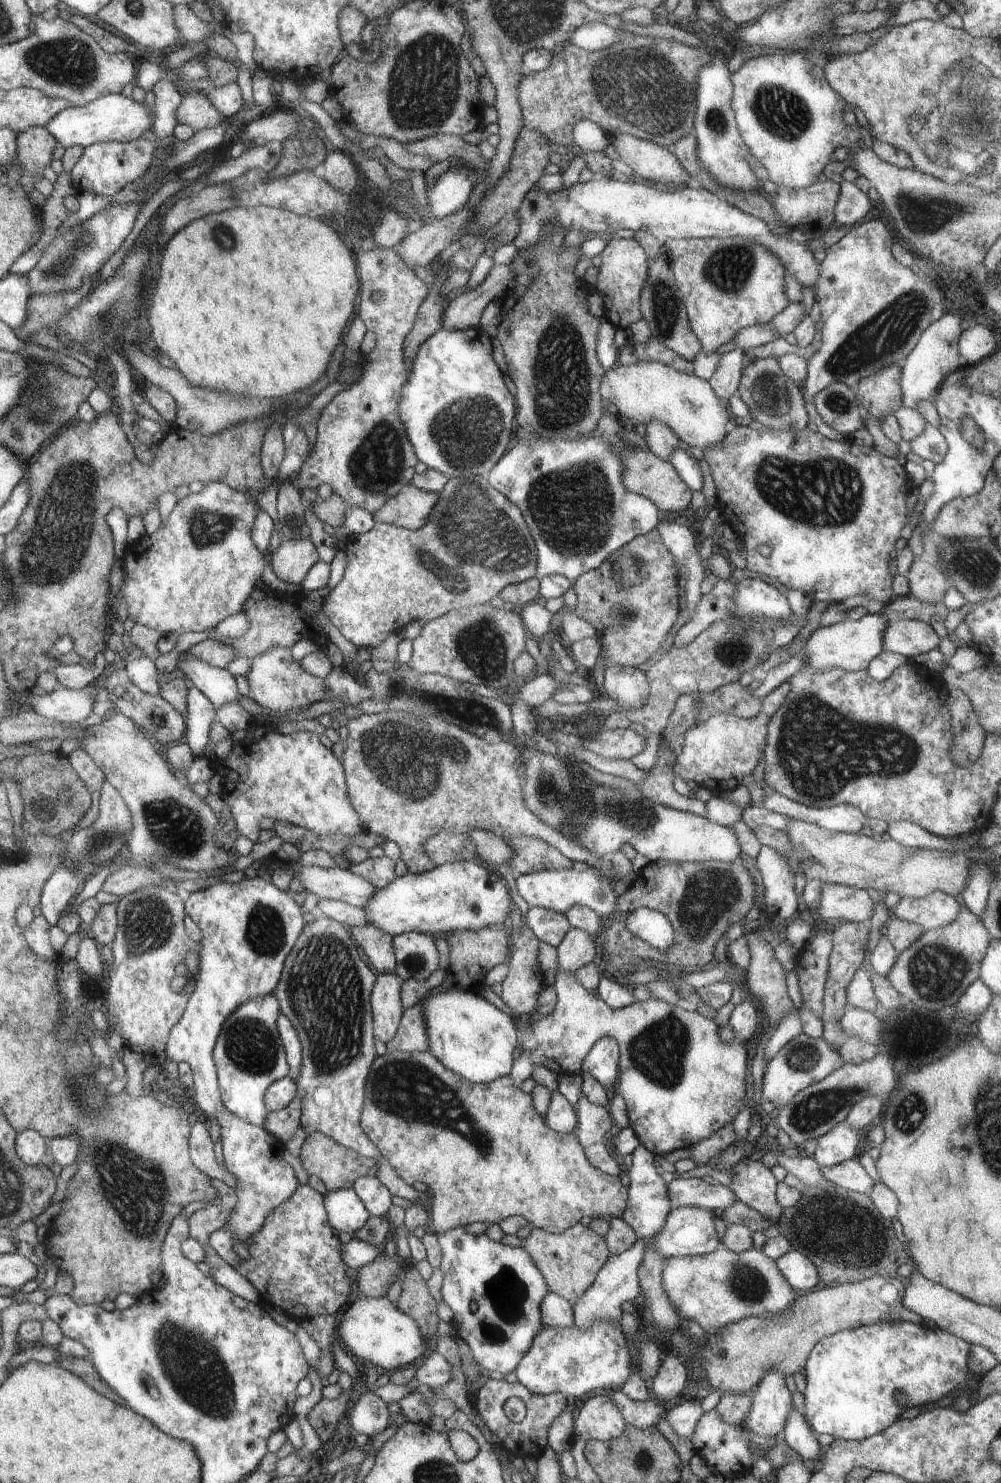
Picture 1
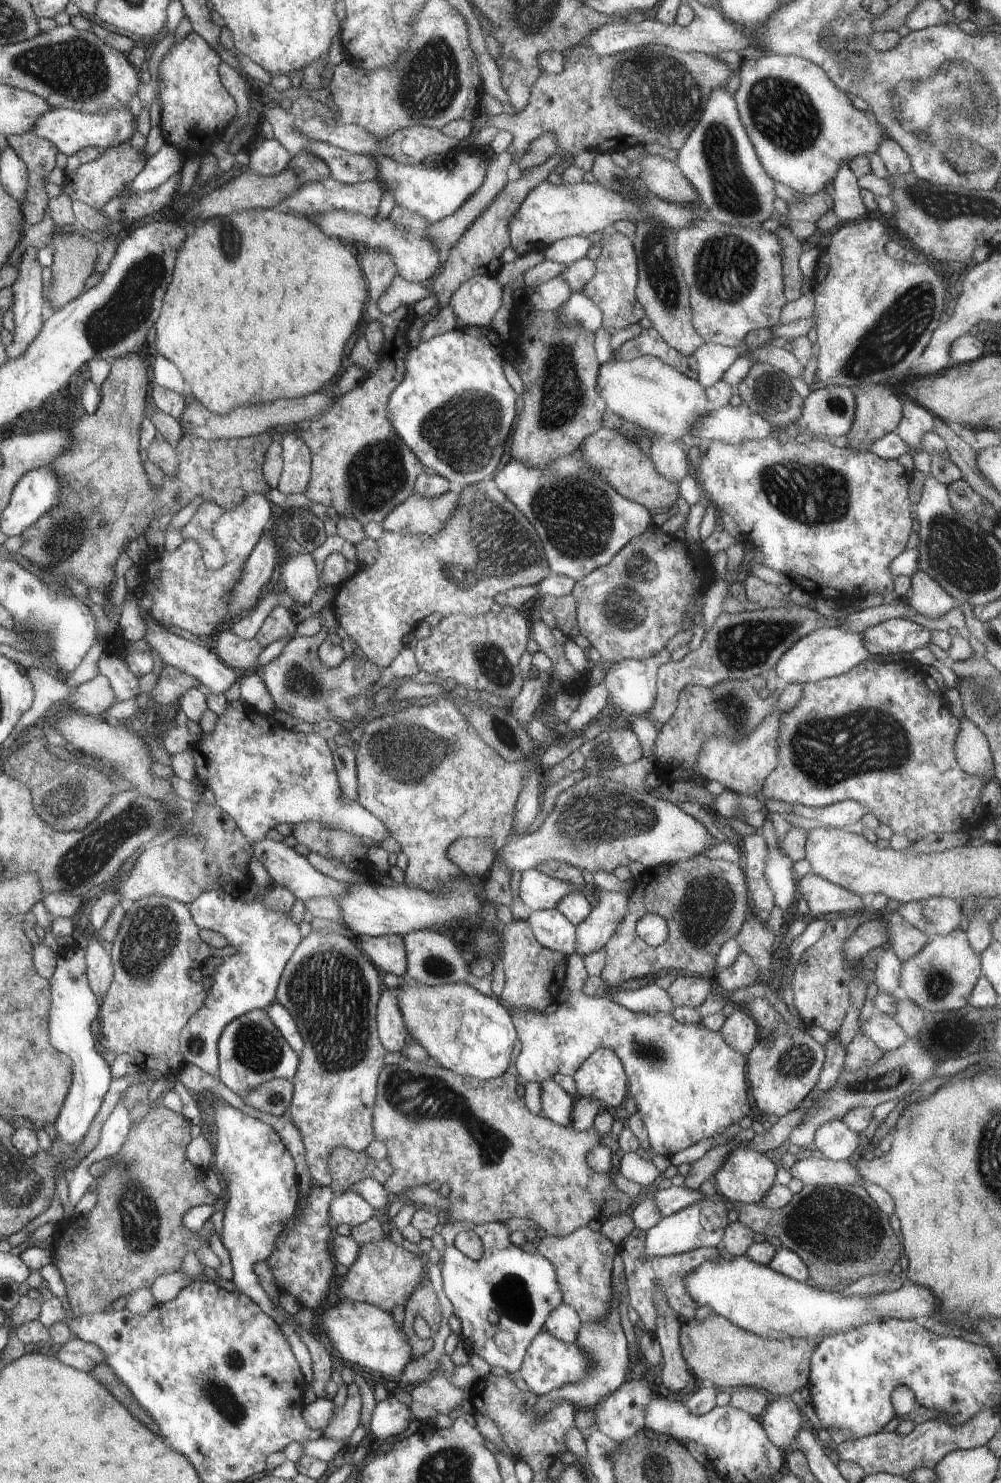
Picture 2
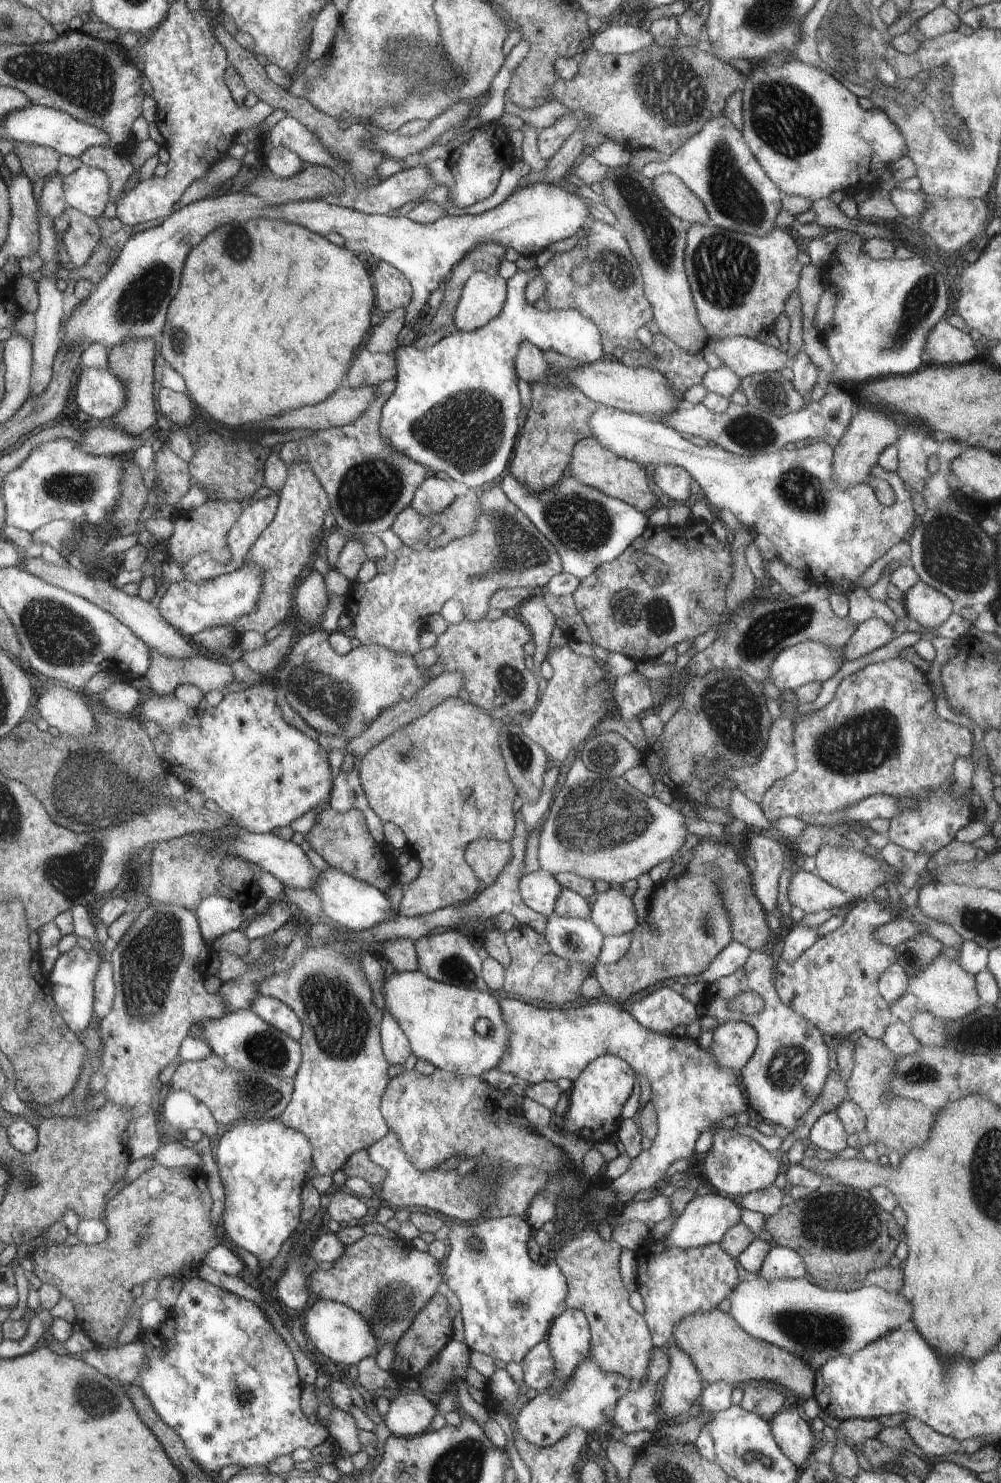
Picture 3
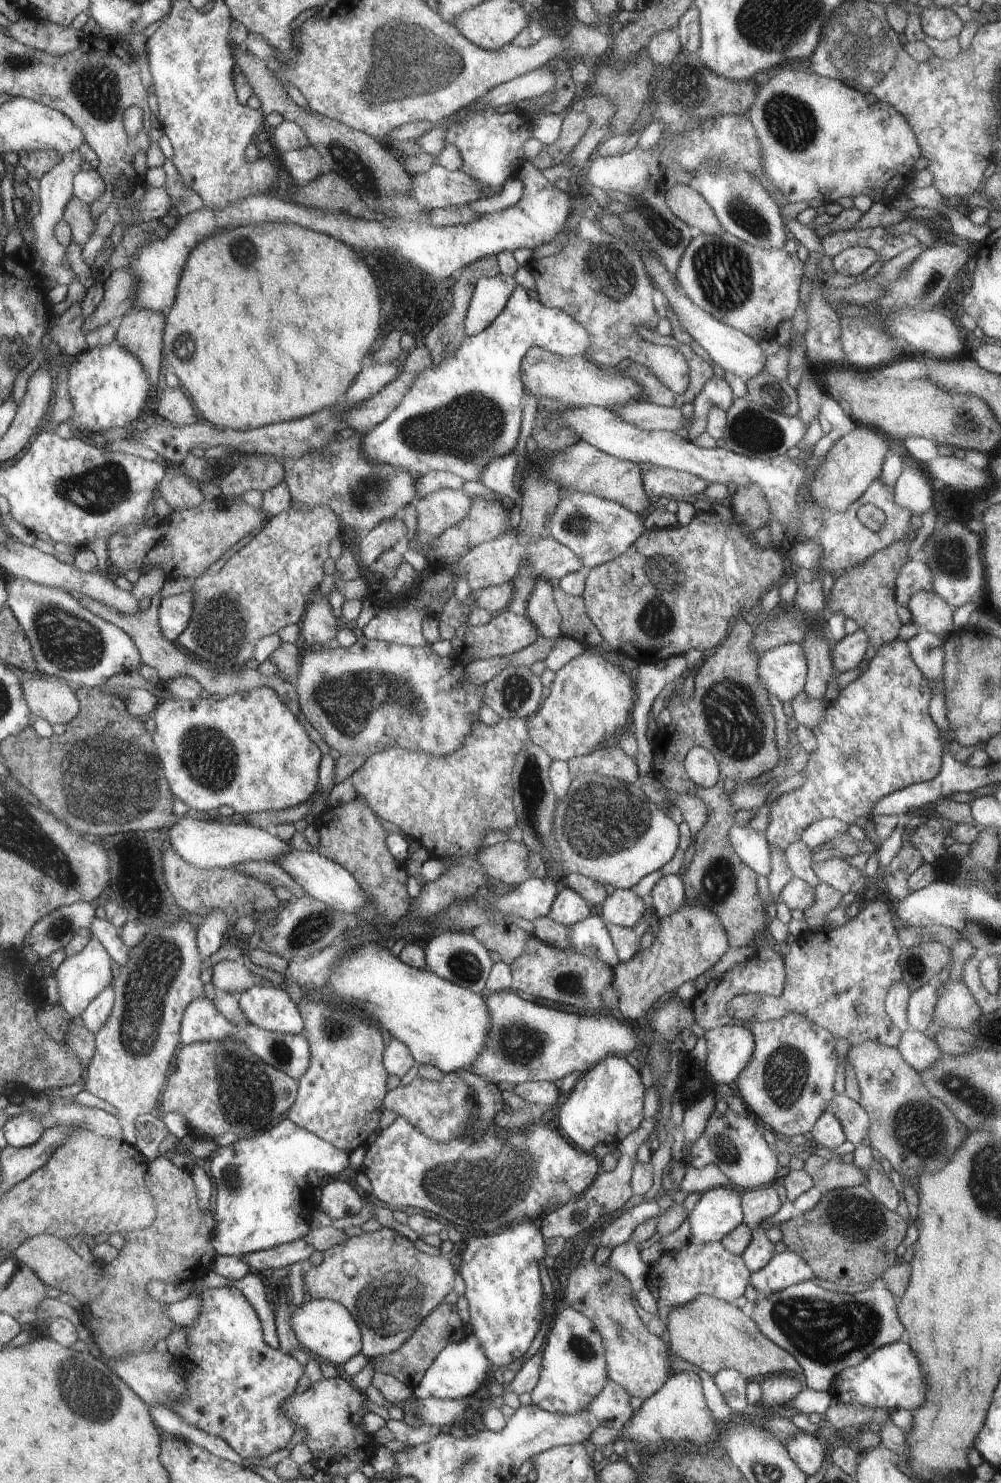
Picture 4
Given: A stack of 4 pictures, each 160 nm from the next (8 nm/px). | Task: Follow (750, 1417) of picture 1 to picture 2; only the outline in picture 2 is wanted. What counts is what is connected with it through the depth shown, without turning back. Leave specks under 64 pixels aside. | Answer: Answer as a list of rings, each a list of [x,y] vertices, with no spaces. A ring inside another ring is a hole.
[[[771,1396],[770,1405],[759,1420],[768,1438],[783,1451],[788,1444],[795,1442],[802,1422],[807,1422],[789,1396]]]

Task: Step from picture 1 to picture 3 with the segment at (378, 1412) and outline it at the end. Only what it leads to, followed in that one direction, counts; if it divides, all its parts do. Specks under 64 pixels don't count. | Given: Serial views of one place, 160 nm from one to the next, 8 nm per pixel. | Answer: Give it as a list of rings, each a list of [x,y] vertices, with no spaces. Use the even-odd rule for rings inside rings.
[[[403,1390],[391,1401],[390,1409],[385,1415],[386,1421],[384,1422],[392,1435],[407,1438],[413,1437],[428,1430],[432,1418],[438,1414],[436,1407],[436,1401],[424,1396],[420,1390],[409,1392]]]

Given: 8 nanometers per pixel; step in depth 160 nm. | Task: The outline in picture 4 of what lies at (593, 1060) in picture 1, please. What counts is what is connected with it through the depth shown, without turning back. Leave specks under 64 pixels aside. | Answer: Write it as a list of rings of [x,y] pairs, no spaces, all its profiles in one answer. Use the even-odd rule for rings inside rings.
[[[622,1055],[608,1056],[603,1061],[598,1062],[592,1069],[583,1074],[583,1078],[576,1083],[574,1090],[570,1092],[568,1100],[556,1108],[556,1125],[560,1126],[560,1131],[568,1136],[568,1141],[583,1149],[585,1153],[593,1152],[593,1149],[603,1143],[604,1145],[618,1145],[624,1138],[632,1132],[638,1130],[645,1120],[645,1111],[642,1108],[644,1102],[644,1084],[640,1080],[638,1070],[634,1070],[626,1058]]]

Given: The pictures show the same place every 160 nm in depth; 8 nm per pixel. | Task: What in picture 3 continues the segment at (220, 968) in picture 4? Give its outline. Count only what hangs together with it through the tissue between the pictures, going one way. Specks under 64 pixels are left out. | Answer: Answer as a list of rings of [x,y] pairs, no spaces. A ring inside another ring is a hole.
[[[309,939],[302,956],[286,974],[270,975],[259,986],[260,994],[277,998],[287,1003],[303,1021],[303,1036],[298,1040],[302,1044],[302,1067],[294,1076],[294,1096],[287,1108],[283,1110],[282,1116],[277,1118],[277,1120],[282,1121],[286,1126],[299,1130],[310,1139],[311,1145],[314,1147],[313,1167],[317,1170],[318,1175],[334,1174],[342,1165],[346,1164],[347,1158],[353,1152],[370,1148],[370,1146],[390,1132],[390,1127],[384,1120],[380,1110],[380,1103],[388,1086],[388,1068],[390,1068],[388,1059],[384,1054],[384,1046],[382,1045],[382,1012],[372,1002],[372,990],[370,990],[370,984],[368,984],[362,968],[360,968],[360,957],[356,956],[356,953],[353,953],[345,944],[342,944],[342,940]]]

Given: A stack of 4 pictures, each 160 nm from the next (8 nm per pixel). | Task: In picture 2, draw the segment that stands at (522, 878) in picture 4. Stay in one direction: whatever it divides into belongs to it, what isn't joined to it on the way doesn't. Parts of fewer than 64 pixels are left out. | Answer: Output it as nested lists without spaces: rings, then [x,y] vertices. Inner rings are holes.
[[[462,837],[448,847],[447,855],[468,878],[478,880],[496,861],[498,843],[490,837]]]

